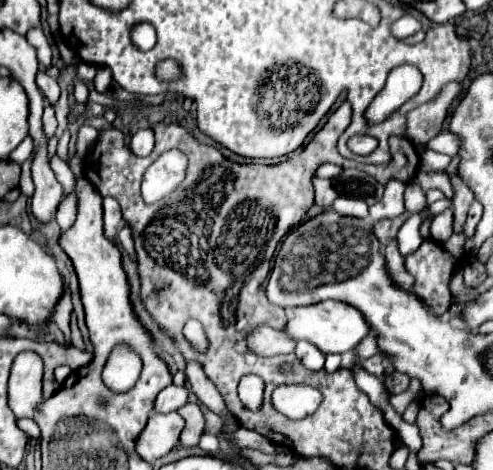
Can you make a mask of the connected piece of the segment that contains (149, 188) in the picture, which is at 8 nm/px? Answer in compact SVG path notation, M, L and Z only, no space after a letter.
M179 150L162 154L145 172L141 183L144 202L152 204L170 196L186 176L187 161Z

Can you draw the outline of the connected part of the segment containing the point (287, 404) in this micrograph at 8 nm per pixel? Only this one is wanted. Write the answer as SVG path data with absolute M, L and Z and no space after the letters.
M282 384L272 392L272 404L286 418L302 420L320 406L322 394L306 384Z

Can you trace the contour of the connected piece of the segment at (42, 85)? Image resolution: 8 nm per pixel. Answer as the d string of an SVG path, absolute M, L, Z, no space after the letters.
M38 72L36 84L38 84L38 88L42 90L42 94L48 98L50 104L56 104L56 102L58 102L58 98L60 98L60 86L58 86L58 82L56 82L54 78L46 76L44 72Z

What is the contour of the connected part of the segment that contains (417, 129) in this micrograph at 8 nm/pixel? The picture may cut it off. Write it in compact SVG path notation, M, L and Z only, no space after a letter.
M448 84L440 90L440 94L434 100L410 110L408 124L406 124L406 136L412 138L414 144L418 144L418 142L426 144L428 140L432 140L440 132L452 104L460 96L462 96L462 92L458 90L458 86Z

